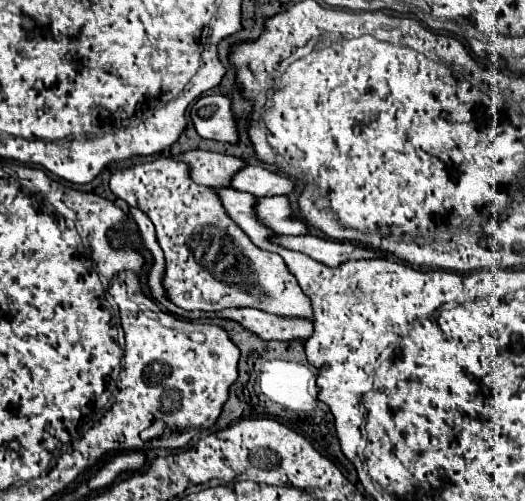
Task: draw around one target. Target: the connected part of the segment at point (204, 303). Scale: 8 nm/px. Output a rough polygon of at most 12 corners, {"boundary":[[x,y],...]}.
{"boundary":[[171,157],[111,173],[185,311],[313,319],[285,261]]}

